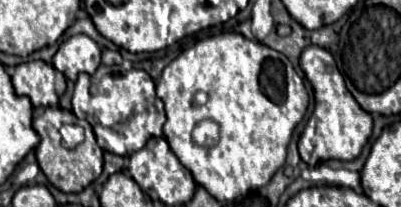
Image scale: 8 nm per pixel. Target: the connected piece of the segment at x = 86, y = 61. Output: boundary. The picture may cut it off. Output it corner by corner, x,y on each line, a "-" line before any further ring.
73,35
63,41
53,57
53,67
75,81
79,73
95,73
101,65
101,47
87,35

